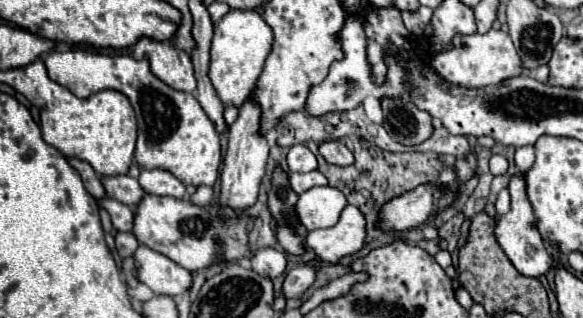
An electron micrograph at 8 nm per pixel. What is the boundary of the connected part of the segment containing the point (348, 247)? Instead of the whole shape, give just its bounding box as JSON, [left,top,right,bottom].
[305,204,365,262]

